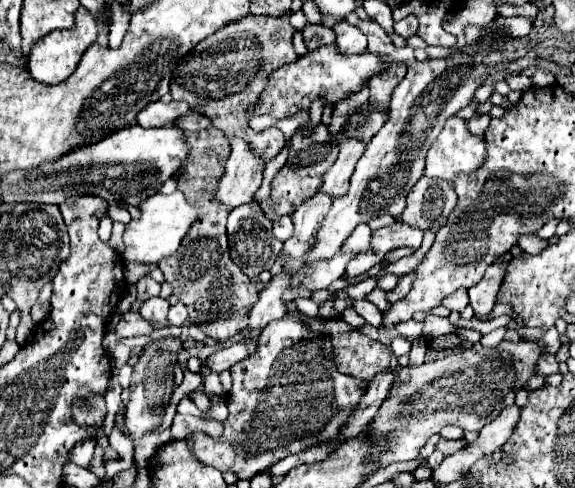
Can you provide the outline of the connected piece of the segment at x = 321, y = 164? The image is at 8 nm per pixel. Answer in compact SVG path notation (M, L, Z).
M322 123L314 127L314 133L310 137L294 133L286 167L272 179L270 197L266 201L258 203L260 209L264 211L264 215L270 221L280 219L282 215L292 215L292 211L300 203L304 203L304 199L310 199L318 191L322 175L328 171L328 167L332 167L332 163L336 161L336 157L338 157L338 141L330 139L328 127L324 127Z

